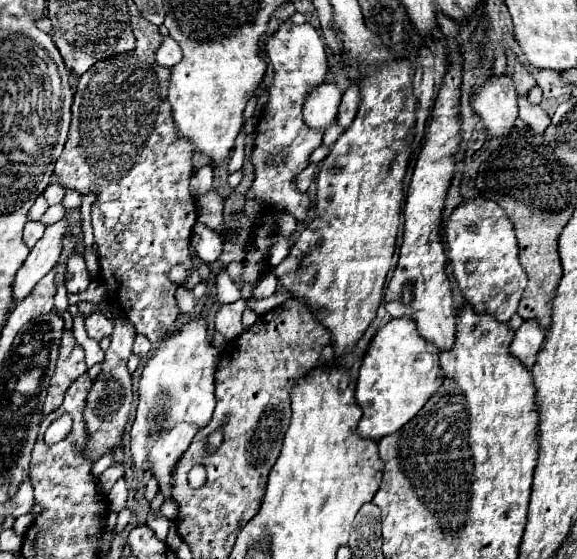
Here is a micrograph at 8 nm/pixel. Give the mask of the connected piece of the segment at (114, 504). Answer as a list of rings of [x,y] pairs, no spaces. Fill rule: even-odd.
[[[119,478],[111,489],[109,499],[109,510],[119,513],[126,507],[128,496],[128,487],[124,478]]]

